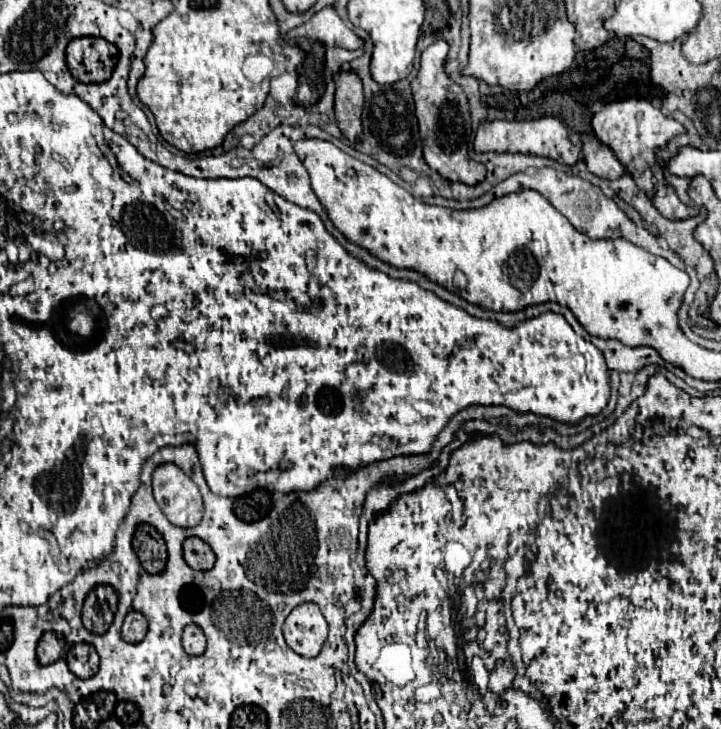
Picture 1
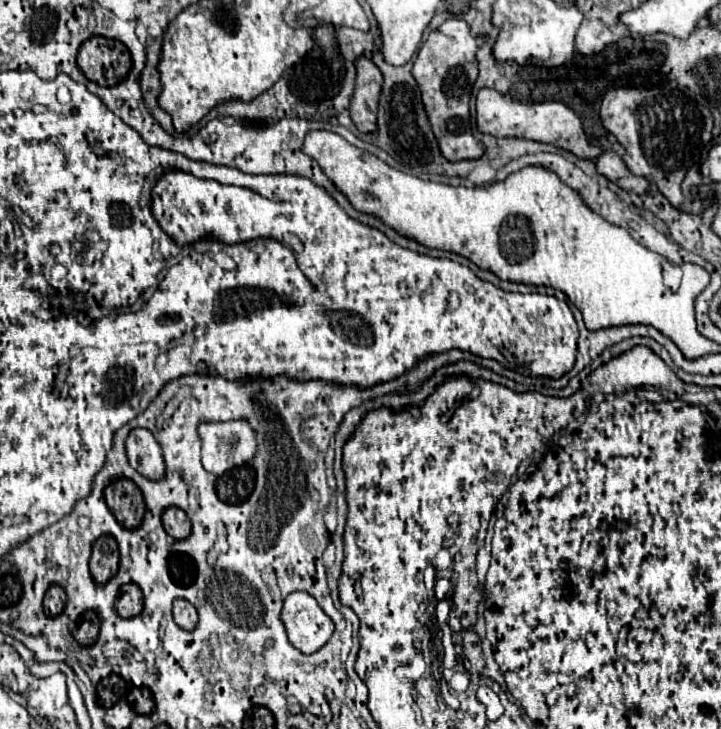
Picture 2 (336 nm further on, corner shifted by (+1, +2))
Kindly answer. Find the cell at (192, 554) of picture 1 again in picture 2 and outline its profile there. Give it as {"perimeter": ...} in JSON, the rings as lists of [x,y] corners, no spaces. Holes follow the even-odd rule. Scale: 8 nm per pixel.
{"perimeter":[[[170,507],[170,511],[164,511],[162,523],[164,523],[166,533],[168,533],[170,537],[178,539],[178,541],[186,539],[186,537],[190,535],[190,531],[192,531],[190,519],[188,519],[186,513],[184,513],[182,509],[178,509],[178,507]]]}

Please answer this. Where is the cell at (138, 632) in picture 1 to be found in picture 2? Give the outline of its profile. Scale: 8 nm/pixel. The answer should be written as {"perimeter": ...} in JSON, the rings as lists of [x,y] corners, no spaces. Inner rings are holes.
{"perimeter":[[[134,583],[124,585],[124,593],[120,593],[116,599],[116,611],[124,619],[130,619],[142,613],[142,591],[138,585]]]}

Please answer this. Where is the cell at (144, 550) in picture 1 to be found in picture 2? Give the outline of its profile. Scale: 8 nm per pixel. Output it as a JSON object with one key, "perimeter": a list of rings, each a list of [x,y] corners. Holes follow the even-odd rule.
{"perimeter":[[[128,479],[112,481],[106,487],[104,497],[106,497],[106,503],[108,503],[110,511],[114,513],[116,521],[124,529],[140,527],[144,513],[146,513],[146,505],[144,505],[140,489],[132,481],[128,481]]]}

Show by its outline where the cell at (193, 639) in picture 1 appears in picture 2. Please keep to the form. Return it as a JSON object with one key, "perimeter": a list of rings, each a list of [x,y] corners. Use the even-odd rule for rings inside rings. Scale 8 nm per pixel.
{"perimeter":[[[176,599],[174,601],[174,621],[184,631],[194,631],[198,625],[198,613],[196,613],[194,605],[190,605],[184,599]]]}

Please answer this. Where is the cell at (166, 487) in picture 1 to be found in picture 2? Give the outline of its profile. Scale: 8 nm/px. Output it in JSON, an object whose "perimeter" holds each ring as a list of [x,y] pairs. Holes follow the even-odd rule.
{"perimeter":[[[146,429],[130,431],[126,439],[126,453],[130,465],[150,481],[162,481],[166,477],[166,463],[160,443]]]}

